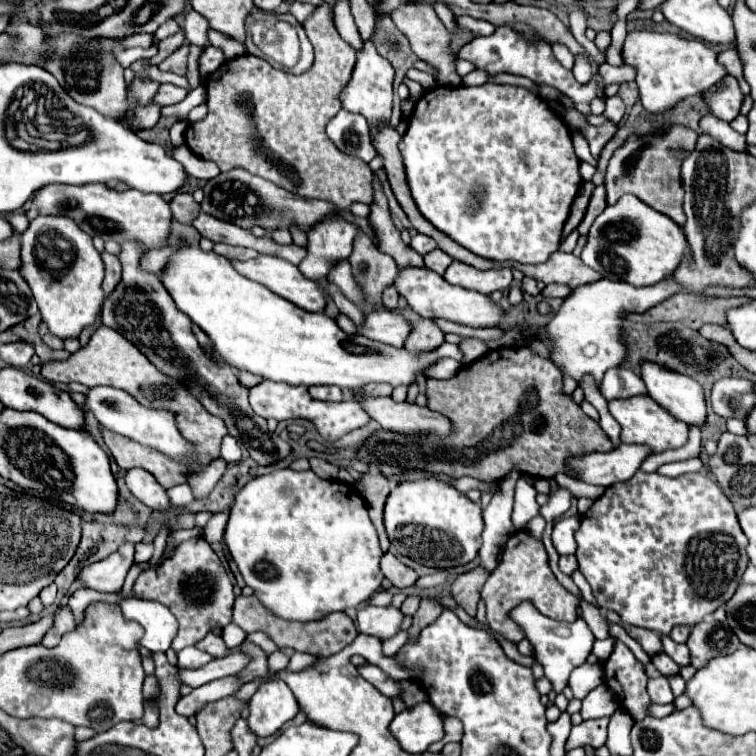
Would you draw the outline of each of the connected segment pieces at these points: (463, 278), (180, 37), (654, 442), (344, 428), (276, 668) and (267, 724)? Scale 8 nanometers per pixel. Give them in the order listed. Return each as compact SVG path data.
M454 260L444 274L444 280L462 288L476 290L480 294L492 294L494 290L506 290L512 282L512 270L510 268L498 268L498 270L478 270L470 264Z
M182 32L170 36L170 38L162 40L162 42L158 42L158 54L152 56L152 58L146 58L144 64L146 66L158 66L162 60L166 60L170 54L174 54L182 44L184 44L184 34Z
M648 394L630 396L624 400L612 400L608 402L608 406L614 420L622 426L620 442L624 444L642 444L642 446L648 446L652 452L664 452L670 448L680 448L688 442L688 426L676 420L672 414L668 414Z
M262 380L260 384L250 388L250 406L254 412L262 418L274 418L274 420L292 420L292 418L302 418L308 420L316 426L320 436L332 444L334 440L342 438L344 434L362 428L370 422L370 416L366 410L362 410L362 404L356 400L344 400L344 402L320 402L310 398L306 386L290 386L290 384L278 384L270 380Z
M276 650L276 652L272 652L268 656L268 668L270 668L270 672L280 672L280 670L286 668L286 664L288 664L288 656L282 650Z
M278 678L264 682L250 698L248 708L250 708L248 726L260 738L280 730L280 726L292 720L300 710L294 692L286 686L286 682Z

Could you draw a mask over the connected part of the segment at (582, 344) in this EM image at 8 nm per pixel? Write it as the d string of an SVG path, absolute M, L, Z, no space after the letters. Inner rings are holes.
M602 278L594 284L576 288L566 298L560 312L550 320L548 332L542 334L542 338L554 342L554 350L550 350L552 362L564 368L564 372L570 374L576 382L580 382L582 374L590 372L594 374L596 384L600 384L604 372L618 366L626 356L624 342L620 338L620 316L624 316L624 312L644 312L660 304L668 296L678 294L680 290L682 288L674 282L674 278L666 278L664 282L642 288Z

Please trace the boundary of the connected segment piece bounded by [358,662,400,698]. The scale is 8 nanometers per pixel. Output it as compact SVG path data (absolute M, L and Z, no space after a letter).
M364 662L362 666L358 666L358 672L362 672L362 678L370 680L384 696L392 698L392 696L400 696L400 688L398 688L398 682L388 678L378 666L370 664L370 662Z

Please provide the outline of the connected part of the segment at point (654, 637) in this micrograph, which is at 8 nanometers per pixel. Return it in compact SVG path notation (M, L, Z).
M622 626L634 640L638 640L642 644L642 648L654 656L656 652L662 652L662 642L660 642L660 636L652 630L646 630L646 628L638 628L638 626Z

